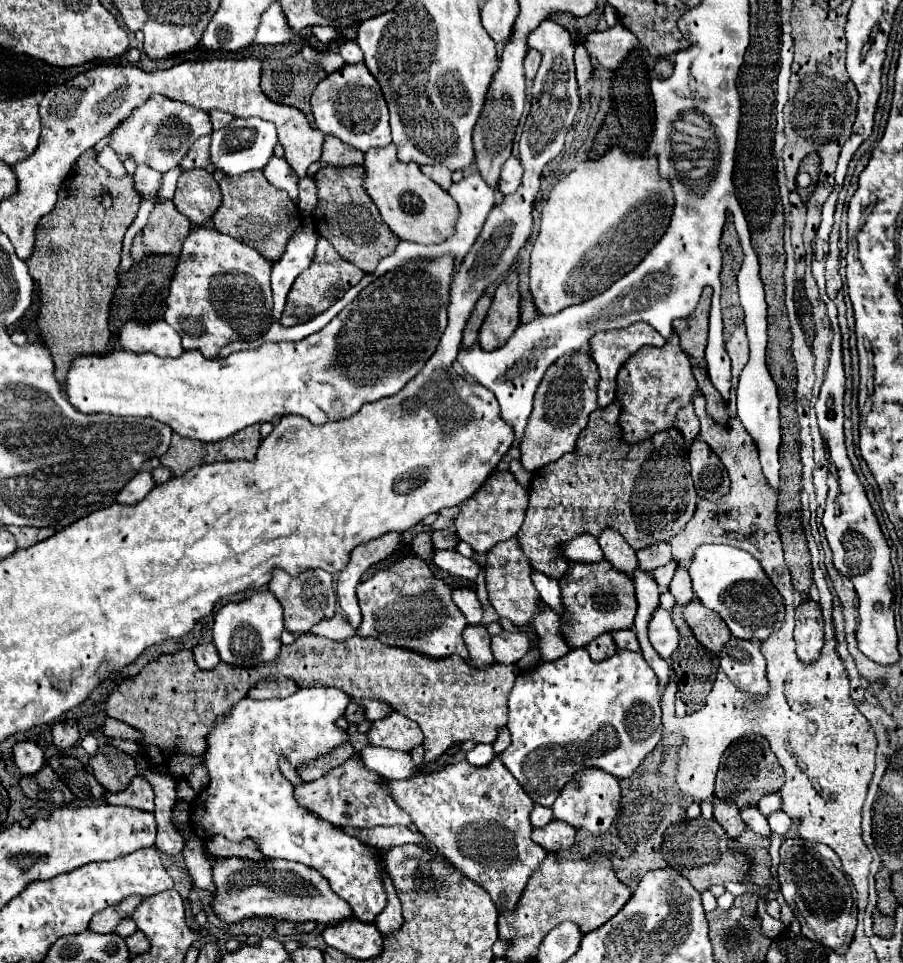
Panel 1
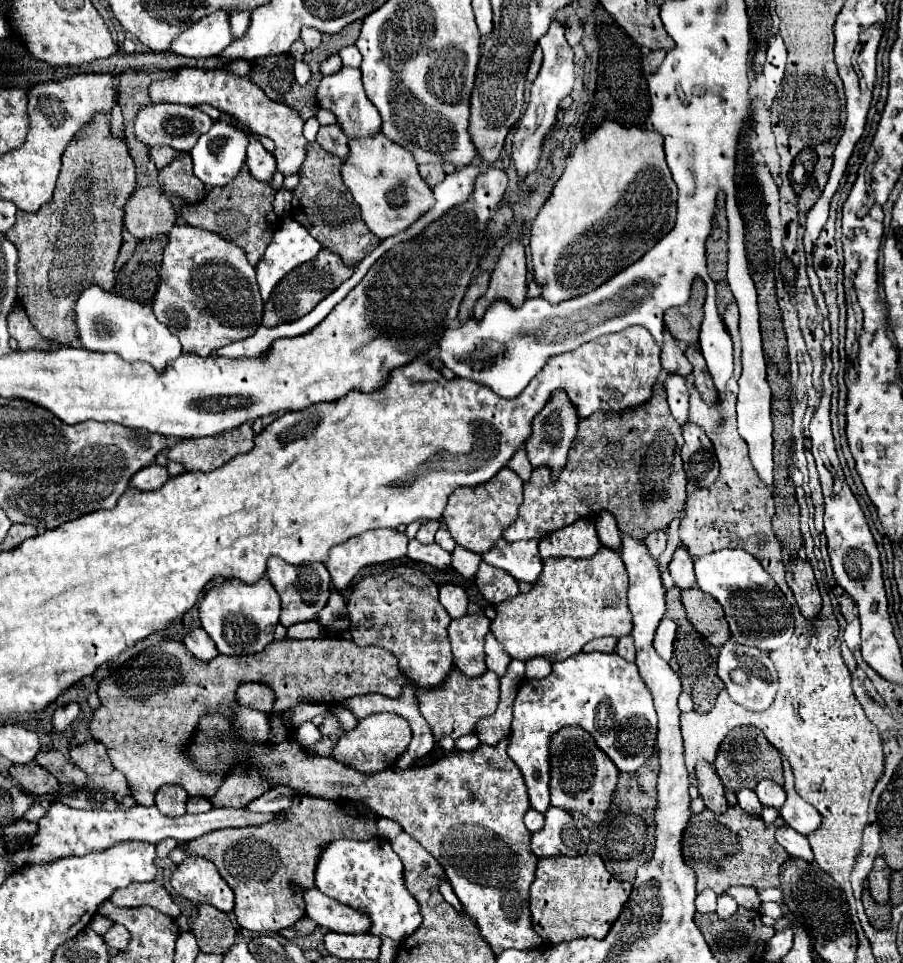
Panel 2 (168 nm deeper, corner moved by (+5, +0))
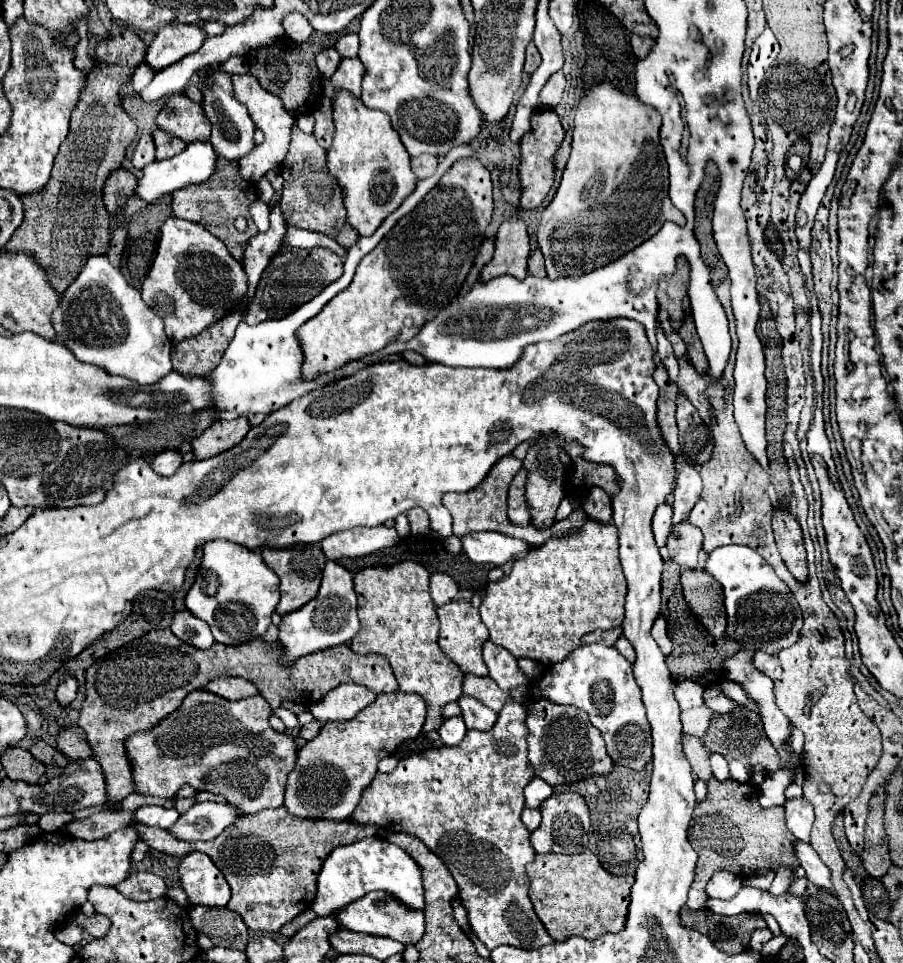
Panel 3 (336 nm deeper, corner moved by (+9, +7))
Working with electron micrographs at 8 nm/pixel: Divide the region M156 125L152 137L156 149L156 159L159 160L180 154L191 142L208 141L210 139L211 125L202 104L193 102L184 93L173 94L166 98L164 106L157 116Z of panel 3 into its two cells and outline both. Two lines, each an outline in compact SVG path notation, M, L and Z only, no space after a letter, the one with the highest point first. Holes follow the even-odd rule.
M184 93L166 98L157 116L156 125L187 144L210 139L211 125L202 104L193 102Z
M158 127L153 130L152 137L156 149L156 159L159 160L176 156L176 154L180 154L187 147L185 141Z

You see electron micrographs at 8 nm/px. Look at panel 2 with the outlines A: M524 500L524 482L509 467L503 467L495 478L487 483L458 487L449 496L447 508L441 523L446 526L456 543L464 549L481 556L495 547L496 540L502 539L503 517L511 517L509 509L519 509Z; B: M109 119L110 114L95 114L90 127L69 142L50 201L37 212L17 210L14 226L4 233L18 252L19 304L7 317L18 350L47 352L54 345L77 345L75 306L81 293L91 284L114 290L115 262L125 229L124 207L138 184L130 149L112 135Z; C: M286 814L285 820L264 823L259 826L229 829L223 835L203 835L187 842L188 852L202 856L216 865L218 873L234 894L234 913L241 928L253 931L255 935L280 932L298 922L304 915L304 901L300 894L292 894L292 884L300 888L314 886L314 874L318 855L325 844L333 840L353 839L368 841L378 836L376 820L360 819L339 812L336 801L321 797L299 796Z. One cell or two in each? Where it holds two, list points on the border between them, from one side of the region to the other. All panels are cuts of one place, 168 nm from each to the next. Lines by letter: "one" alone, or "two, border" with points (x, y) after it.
A: one
B: two, border (18, 304), (24, 310), (34, 328), (44, 338), (54, 344)
C: one

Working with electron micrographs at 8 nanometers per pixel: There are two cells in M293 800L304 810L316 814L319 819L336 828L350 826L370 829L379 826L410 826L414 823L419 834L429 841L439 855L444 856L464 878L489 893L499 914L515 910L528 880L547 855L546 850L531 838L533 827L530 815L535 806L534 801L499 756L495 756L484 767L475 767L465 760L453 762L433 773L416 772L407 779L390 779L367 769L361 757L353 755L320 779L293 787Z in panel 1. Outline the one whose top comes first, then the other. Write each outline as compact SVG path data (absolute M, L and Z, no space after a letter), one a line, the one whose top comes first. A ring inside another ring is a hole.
M353 755L345 763L329 770L326 775L293 787L293 800L304 810L316 814L319 819L340 827L370 829L372 827L391 827L393 825L410 826L412 818L397 807L397 803L387 794L385 786L380 785L381 776L365 767L359 755Z
M495 756L484 767L475 767L465 760L453 762L433 773L416 772L407 779L382 777L380 785L385 786L397 807L408 813L419 834L429 841L439 855L444 856L464 878L489 893L499 914L515 910L528 880L546 858L547 852L531 838L533 827L530 815L535 806L534 801L499 756Z

